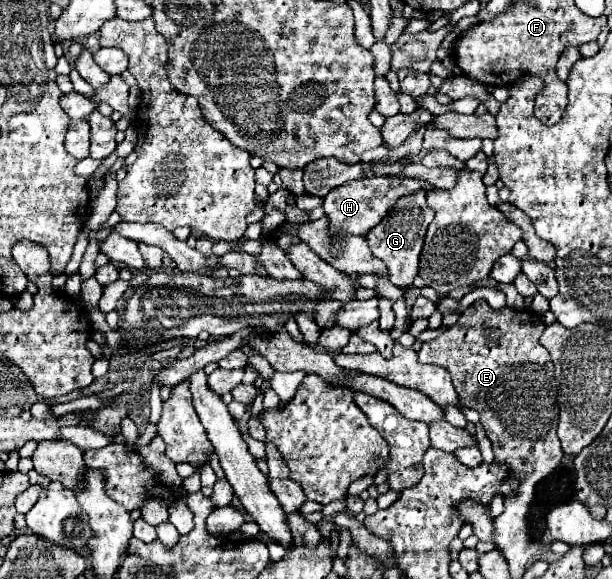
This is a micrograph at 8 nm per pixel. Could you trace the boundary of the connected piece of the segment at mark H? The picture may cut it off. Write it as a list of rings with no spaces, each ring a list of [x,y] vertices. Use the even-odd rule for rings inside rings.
[[[370,176],[346,182],[344,186],[336,186],[336,190],[330,190],[322,200],[322,208],[326,212],[326,218],[330,222],[328,232],[330,234],[352,234],[352,236],[366,236],[368,230],[378,226],[388,210],[396,204],[398,198],[414,194],[418,190],[434,190],[426,182],[420,182],[418,178],[398,178],[398,176]]]

